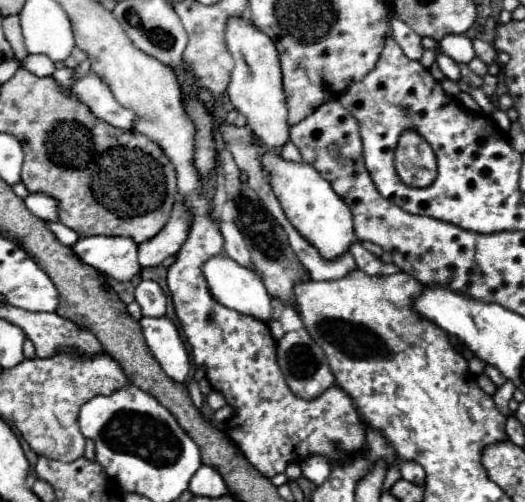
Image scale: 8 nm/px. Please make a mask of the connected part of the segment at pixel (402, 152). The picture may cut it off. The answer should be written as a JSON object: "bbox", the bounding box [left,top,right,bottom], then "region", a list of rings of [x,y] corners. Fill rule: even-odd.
{"bbox":[396,129,436,187],"region":[[[408,129],[398,139],[396,171],[410,187],[428,187],[436,179],[436,155],[430,143],[414,129]]]}

